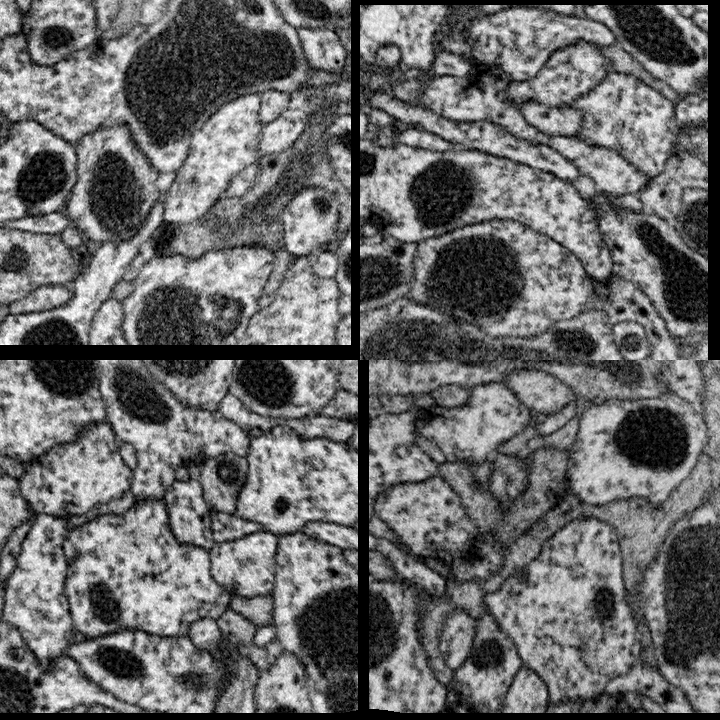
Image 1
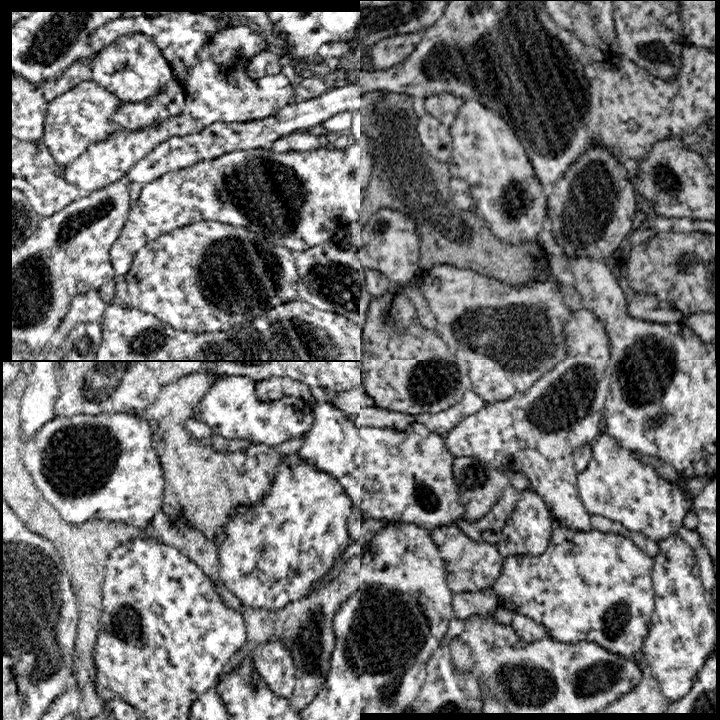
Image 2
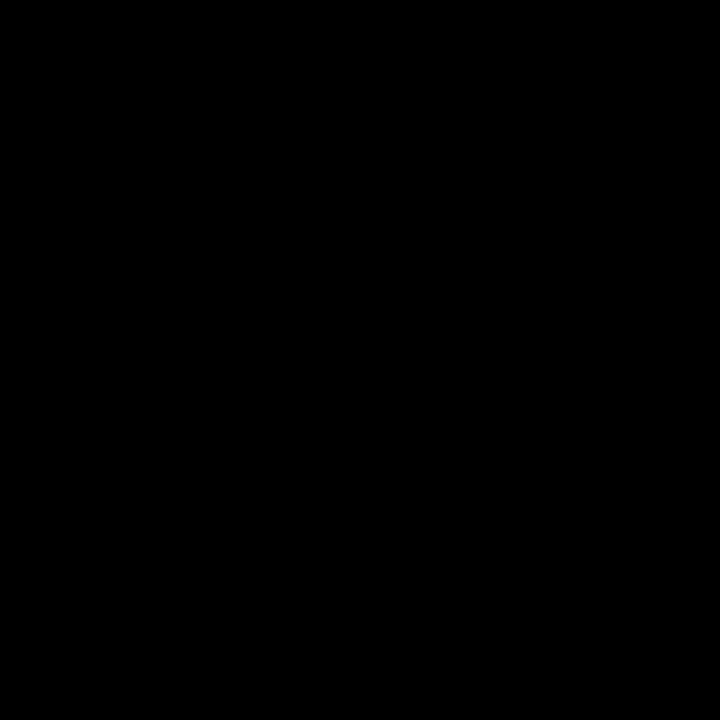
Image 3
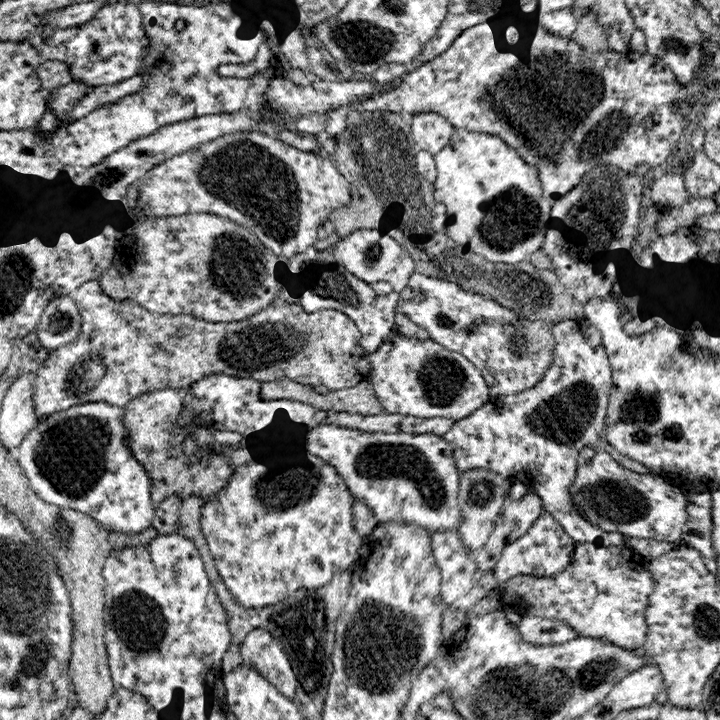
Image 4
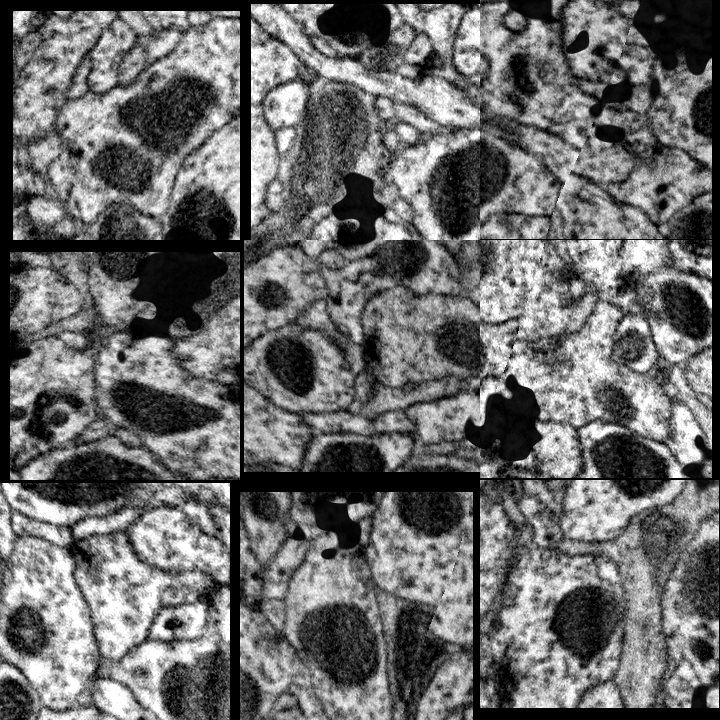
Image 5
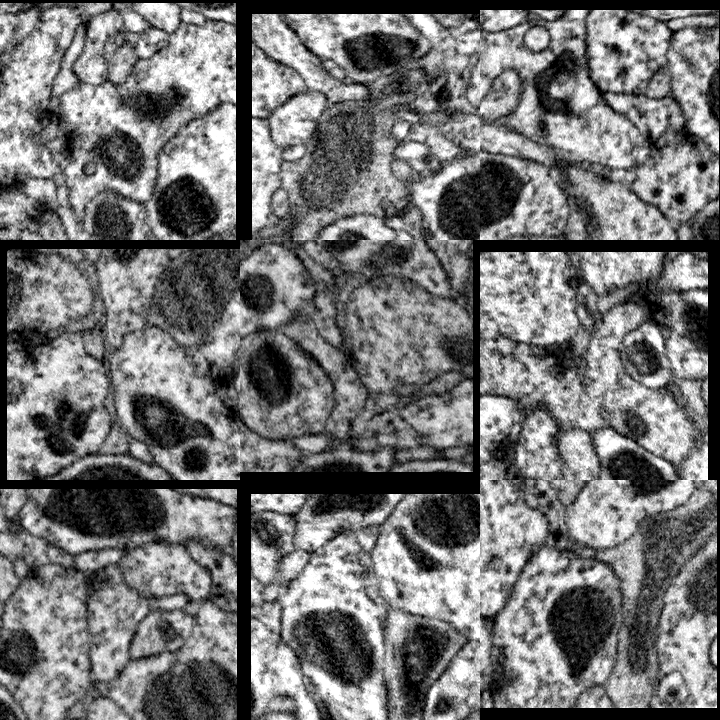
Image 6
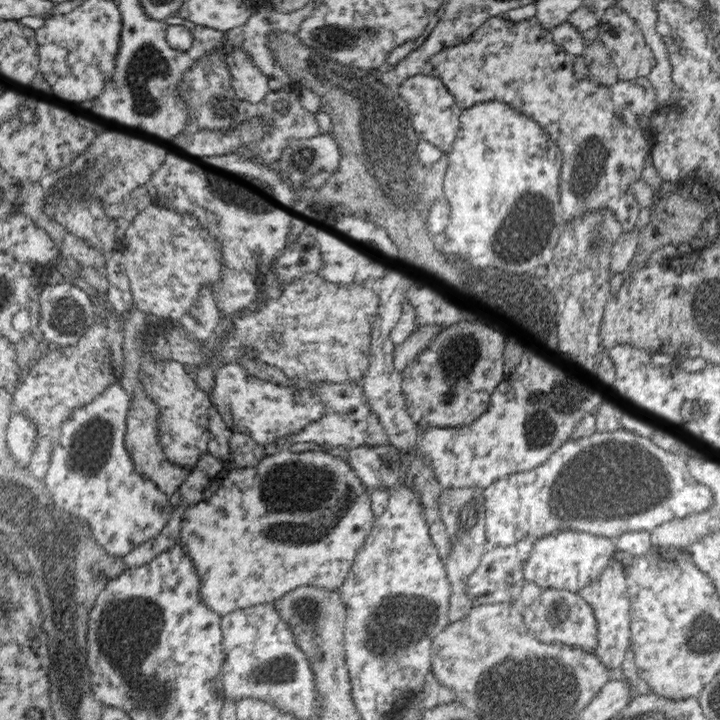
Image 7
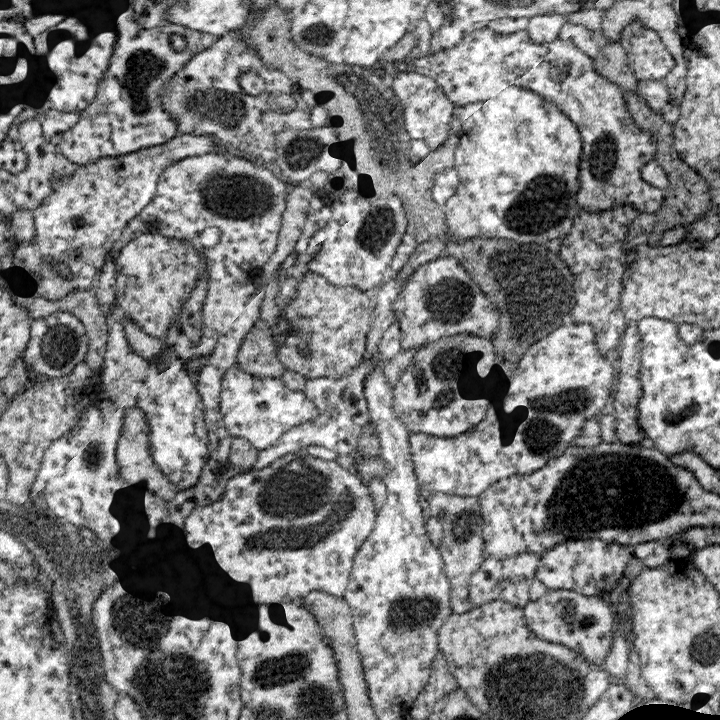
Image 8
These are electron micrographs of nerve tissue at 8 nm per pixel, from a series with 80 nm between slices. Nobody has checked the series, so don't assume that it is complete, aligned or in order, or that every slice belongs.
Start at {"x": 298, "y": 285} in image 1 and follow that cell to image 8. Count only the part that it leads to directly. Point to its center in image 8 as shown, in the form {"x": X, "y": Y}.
{"x": 447, "y": 390}

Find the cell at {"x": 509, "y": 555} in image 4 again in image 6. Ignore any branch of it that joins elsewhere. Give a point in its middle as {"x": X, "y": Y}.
{"x": 164, "y": 568}

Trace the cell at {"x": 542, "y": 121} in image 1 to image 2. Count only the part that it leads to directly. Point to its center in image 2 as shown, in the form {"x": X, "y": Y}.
{"x": 130, "y": 116}

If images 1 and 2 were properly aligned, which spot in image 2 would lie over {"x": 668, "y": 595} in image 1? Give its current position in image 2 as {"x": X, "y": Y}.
{"x": 59, "y": 606}

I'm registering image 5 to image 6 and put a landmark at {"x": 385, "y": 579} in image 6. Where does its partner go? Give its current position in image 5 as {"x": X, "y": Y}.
{"x": 379, "y": 568}

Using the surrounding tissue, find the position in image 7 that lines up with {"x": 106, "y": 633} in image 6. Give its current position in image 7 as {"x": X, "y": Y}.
{"x": 614, "y": 614}

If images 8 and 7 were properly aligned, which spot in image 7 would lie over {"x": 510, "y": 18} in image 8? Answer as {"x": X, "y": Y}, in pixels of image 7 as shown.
{"x": 516, "y": 10}

